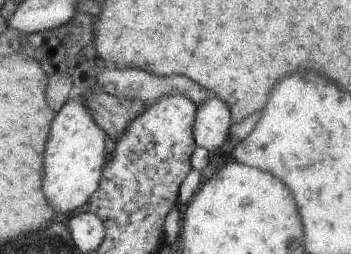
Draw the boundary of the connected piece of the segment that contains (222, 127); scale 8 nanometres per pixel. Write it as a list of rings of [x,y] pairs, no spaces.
[[[219,96],[206,99],[199,105],[195,122],[195,139],[198,147],[219,150],[229,138],[231,117],[229,107]]]

